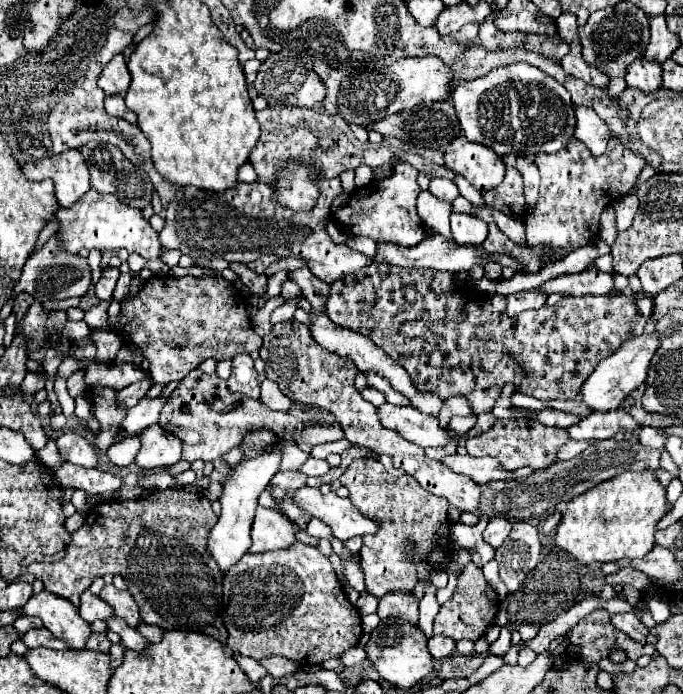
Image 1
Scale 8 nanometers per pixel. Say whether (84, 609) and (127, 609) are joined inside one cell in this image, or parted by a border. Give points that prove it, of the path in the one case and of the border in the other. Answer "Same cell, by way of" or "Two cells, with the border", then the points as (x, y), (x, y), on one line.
Two cells, with the border (99, 595), (107, 604), (109, 604), (111, 608), (113, 608), (114, 615)

